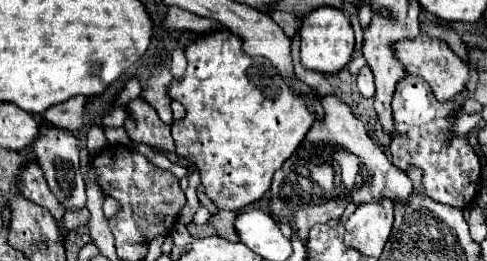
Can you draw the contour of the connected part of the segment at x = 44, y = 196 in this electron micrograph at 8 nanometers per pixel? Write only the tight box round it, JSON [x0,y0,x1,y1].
[18,162,66,224]

